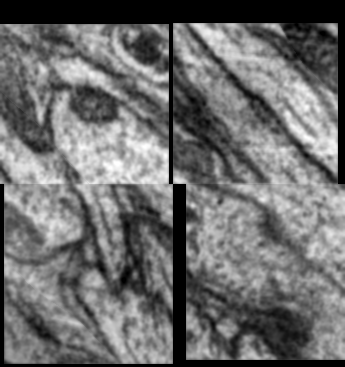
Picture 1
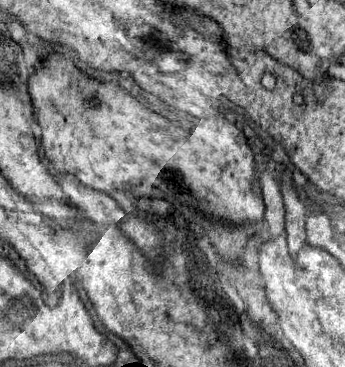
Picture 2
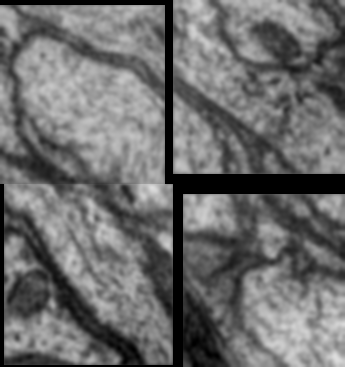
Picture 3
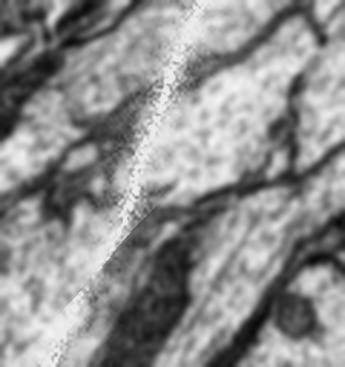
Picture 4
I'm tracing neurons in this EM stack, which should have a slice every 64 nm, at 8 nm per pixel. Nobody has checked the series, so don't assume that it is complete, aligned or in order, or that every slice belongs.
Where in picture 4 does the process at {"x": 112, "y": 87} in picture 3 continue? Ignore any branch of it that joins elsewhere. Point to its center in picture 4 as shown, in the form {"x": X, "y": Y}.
{"x": 246, "y": 109}

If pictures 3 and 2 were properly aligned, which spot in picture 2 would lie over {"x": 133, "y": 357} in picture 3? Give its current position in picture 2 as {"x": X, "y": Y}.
{"x": 131, "y": 347}

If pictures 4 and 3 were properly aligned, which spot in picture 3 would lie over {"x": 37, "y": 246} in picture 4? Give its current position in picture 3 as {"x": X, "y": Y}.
{"x": 337, "y": 281}

